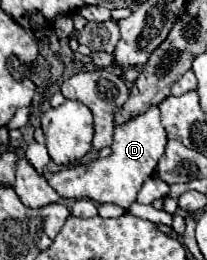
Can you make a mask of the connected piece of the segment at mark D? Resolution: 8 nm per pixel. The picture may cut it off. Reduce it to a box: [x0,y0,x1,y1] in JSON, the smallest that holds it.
[48,105,166,209]

